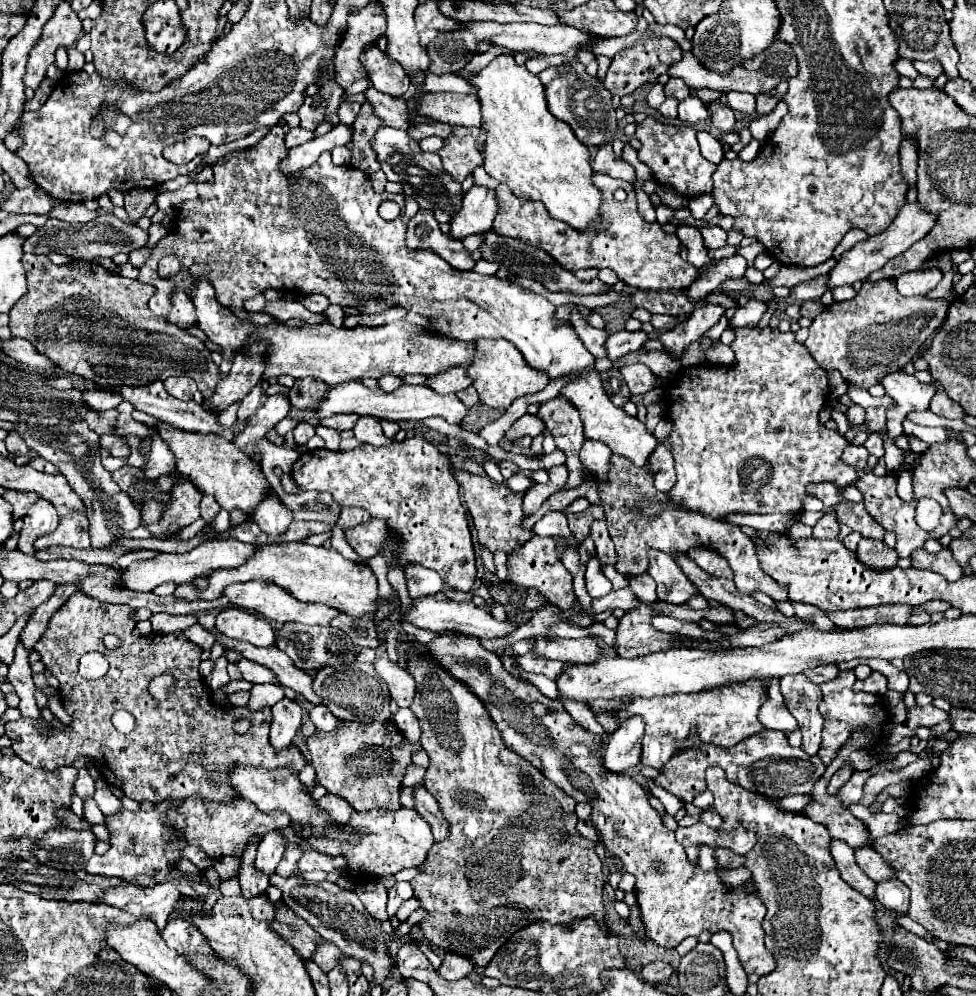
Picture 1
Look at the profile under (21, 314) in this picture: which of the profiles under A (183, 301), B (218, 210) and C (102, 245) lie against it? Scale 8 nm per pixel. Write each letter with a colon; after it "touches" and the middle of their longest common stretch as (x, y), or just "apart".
A: touches (173, 323)
B: touches (151, 297)
C: touches (84, 260)

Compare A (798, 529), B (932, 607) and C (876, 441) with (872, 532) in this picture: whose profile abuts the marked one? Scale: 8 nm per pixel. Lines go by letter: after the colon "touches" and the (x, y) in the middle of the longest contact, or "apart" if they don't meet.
A: apart
B: apart
C: apart

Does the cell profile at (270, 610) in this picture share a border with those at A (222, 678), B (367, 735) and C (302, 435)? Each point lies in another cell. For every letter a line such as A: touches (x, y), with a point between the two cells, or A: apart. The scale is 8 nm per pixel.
A: apart
B: apart
C: apart

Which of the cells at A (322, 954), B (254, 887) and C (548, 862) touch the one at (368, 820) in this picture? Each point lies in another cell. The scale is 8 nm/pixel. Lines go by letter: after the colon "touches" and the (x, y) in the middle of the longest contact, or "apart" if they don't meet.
A: apart
B: apart
C: touches (426, 854)

